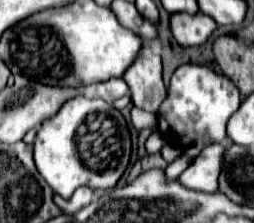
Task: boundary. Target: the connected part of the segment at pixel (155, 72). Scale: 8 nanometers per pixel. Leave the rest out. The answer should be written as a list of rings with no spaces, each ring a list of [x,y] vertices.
[[[144,42],[138,62],[134,62],[134,66],[130,66],[122,78],[130,88],[134,106],[150,114],[158,114],[158,108],[166,98],[166,86],[162,82],[160,56],[152,52],[150,42]]]

